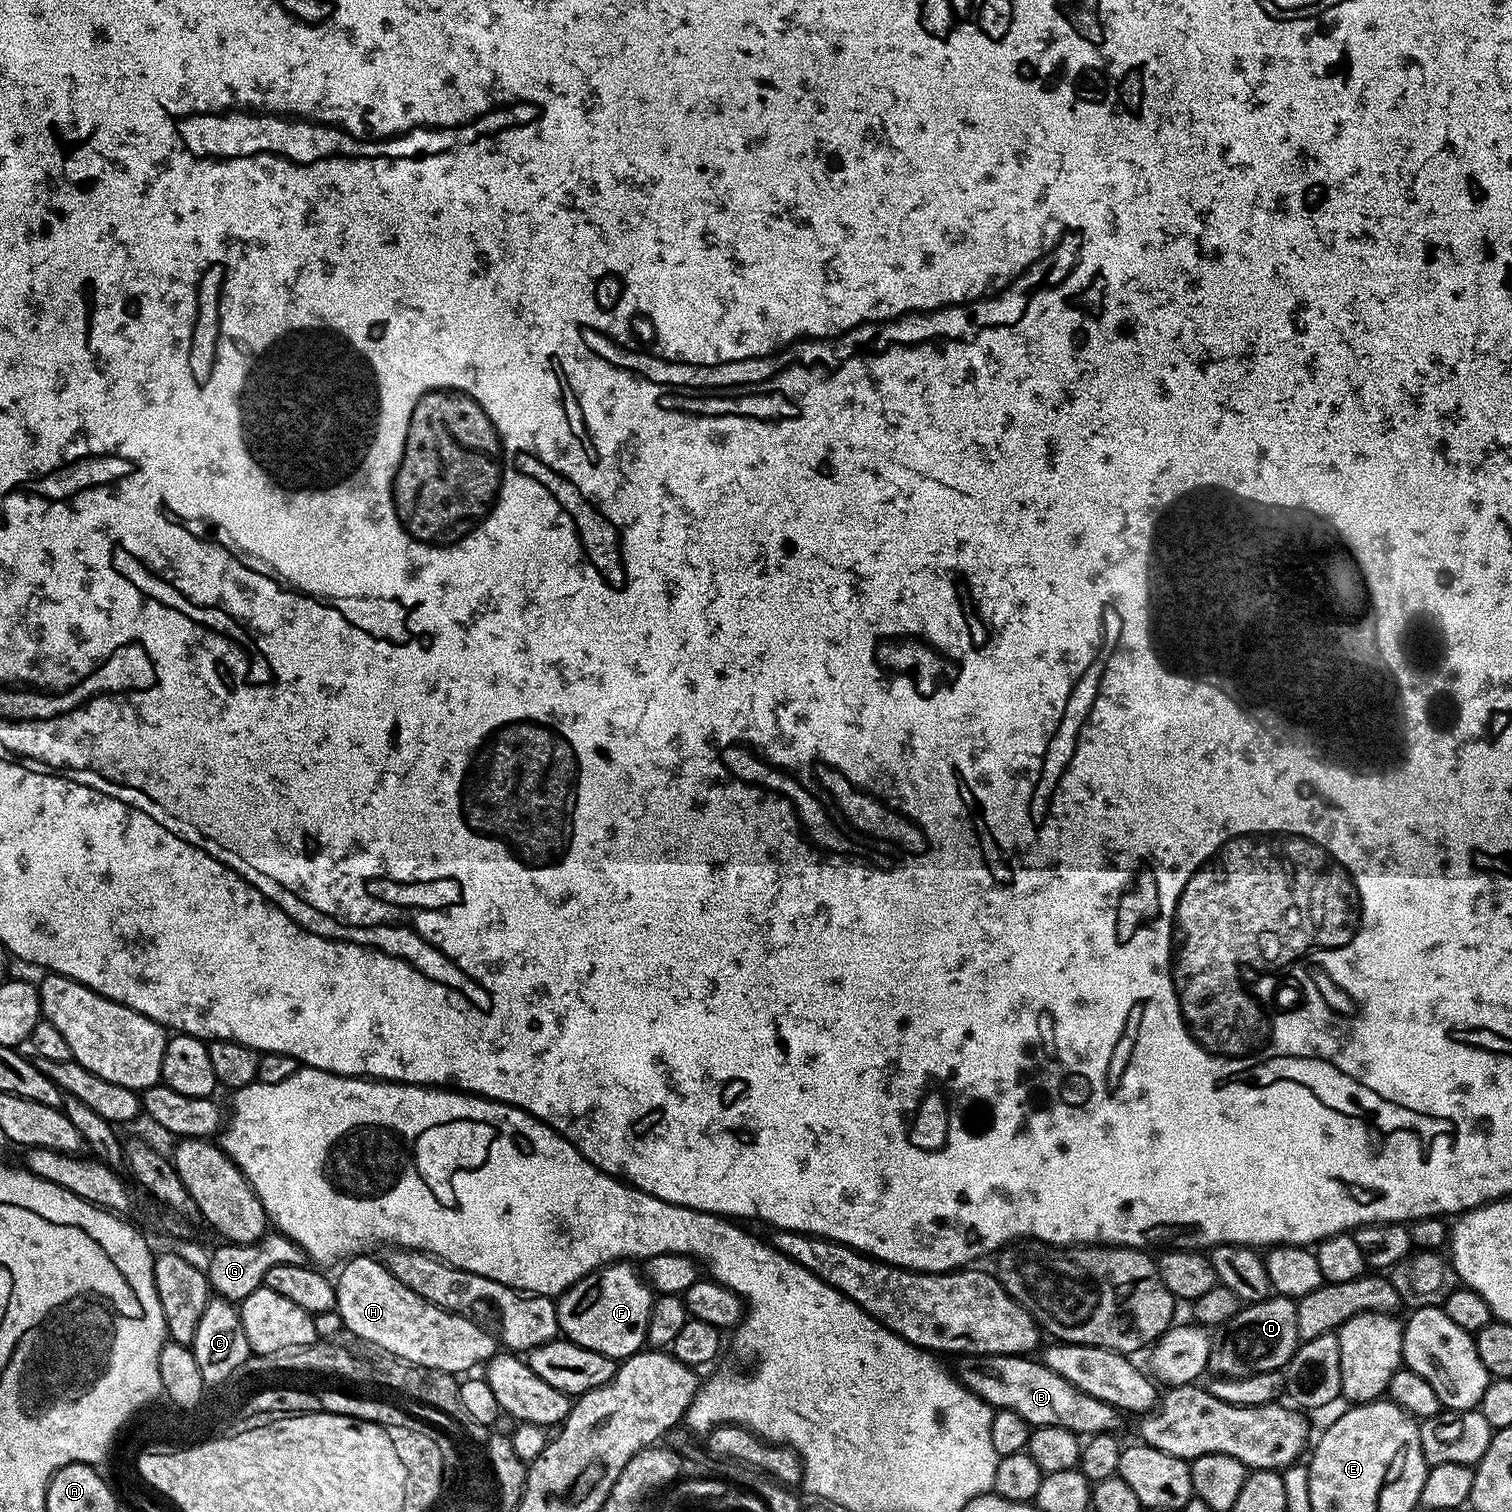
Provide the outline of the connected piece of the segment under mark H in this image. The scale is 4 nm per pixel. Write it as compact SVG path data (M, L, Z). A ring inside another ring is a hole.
M356 1254L345 1264L348 1265L341 1270L340 1277L335 1277L334 1280L336 1285L335 1311L340 1313L347 1331L354 1333L358 1338L366 1338L366 1342L372 1347L386 1350L411 1364L453 1374L471 1373L468 1372L471 1368L476 1368L479 1364L480 1367L487 1365L488 1361L496 1355L498 1340L489 1329L464 1316L426 1302L426 1298L414 1294L414 1290L402 1286L402 1282L398 1282L398 1278L394 1278L394 1274L390 1274L390 1270L384 1267L379 1259L371 1260L368 1254Z

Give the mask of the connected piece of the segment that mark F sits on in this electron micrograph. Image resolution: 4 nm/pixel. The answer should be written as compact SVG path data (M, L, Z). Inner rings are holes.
M613 1262L597 1268L588 1276L584 1276L578 1283L572 1285L567 1292L559 1297L556 1305L560 1332L569 1340L586 1350L594 1350L598 1354L606 1354L613 1360L620 1362L632 1356L645 1347L648 1338L648 1323L654 1293L648 1287L641 1269L635 1268L632 1262Z

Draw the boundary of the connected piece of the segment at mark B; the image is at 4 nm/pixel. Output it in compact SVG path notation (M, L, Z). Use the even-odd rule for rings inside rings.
M965 1356L954 1368L954 1375L960 1383L966 1385L978 1398L982 1398L993 1409L1007 1410L1018 1414L1030 1426L1041 1428L1042 1426L1062 1426L1066 1430L1075 1432L1081 1437L1112 1434L1120 1424L1122 1413L1119 1408L1110 1406L1082 1390L1078 1390L1066 1378L1054 1374L1039 1359L1028 1356Z

